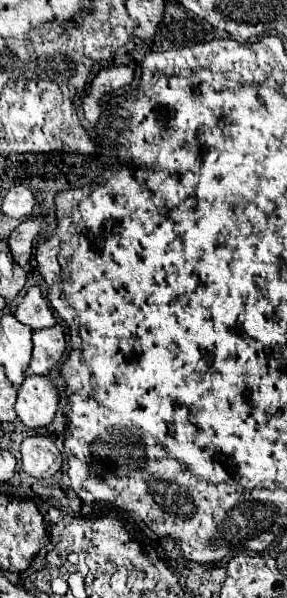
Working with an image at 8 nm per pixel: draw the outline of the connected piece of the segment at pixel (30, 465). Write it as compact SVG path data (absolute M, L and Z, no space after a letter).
M48 435L26 437L22 441L20 453L22 453L22 469L36 479L52 477L62 465L62 455Z

